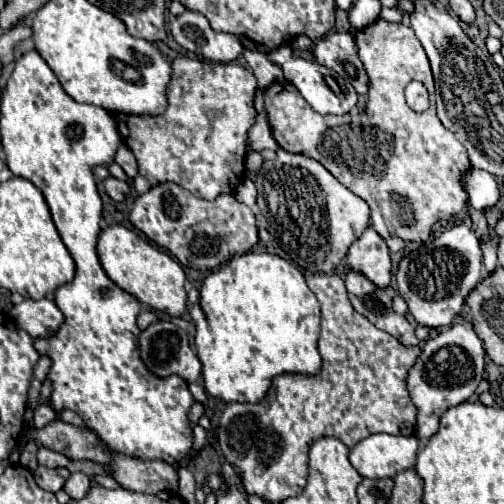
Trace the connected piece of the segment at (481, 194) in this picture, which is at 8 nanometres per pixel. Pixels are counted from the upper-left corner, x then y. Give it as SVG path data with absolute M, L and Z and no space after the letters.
M480 169L468 171L466 191L470 195L470 199L468 199L470 207L474 207L478 211L492 209L500 199L500 189L496 187L496 177L486 171L480 171Z

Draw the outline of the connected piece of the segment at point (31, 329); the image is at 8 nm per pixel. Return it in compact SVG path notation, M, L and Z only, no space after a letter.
M24 299L24 303L12 307L10 317L34 339L50 337L50 333L56 333L64 323L64 313L50 299Z

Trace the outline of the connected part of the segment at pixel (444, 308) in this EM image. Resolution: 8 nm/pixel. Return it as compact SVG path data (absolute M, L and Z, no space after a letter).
M470 221L446 229L440 237L408 253L396 273L400 297L408 303L412 317L424 327L448 327L458 315L470 291L482 281L480 239Z

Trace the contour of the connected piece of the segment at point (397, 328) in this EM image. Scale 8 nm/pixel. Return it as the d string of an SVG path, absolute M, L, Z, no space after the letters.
M348 271L346 275L346 289L352 307L370 319L378 329L394 335L404 345L418 345L420 341L414 335L414 327L408 323L406 317L394 313L392 299L396 289L392 285L380 289L376 287L366 275L358 271Z

